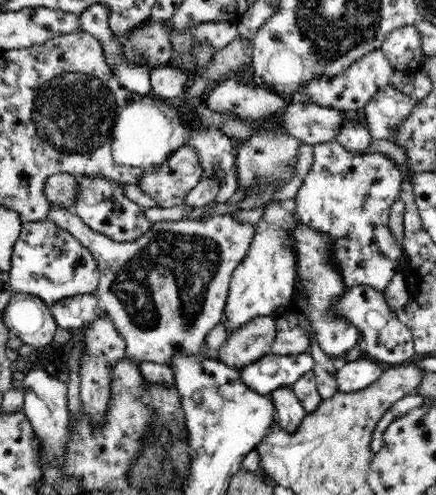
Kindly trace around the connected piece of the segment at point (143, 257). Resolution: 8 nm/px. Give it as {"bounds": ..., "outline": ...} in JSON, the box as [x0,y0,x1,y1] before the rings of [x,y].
{"bounds":[48,204,256,366],"outline":[[[50,204],[48,220],[74,234],[98,262],[100,284],[96,296],[100,298],[100,306],[106,312],[106,316],[110,316],[110,322],[114,324],[118,336],[126,340],[126,354],[132,362],[158,362],[170,366],[172,358],[178,352],[206,358],[202,352],[202,342],[212,330],[216,330],[224,322],[232,274],[250,250],[250,244],[256,236],[254,226],[240,226],[230,216],[214,214],[208,220],[196,222],[158,222],[134,242],[114,242],[112,238],[94,232],[80,216],[66,208]]]}

